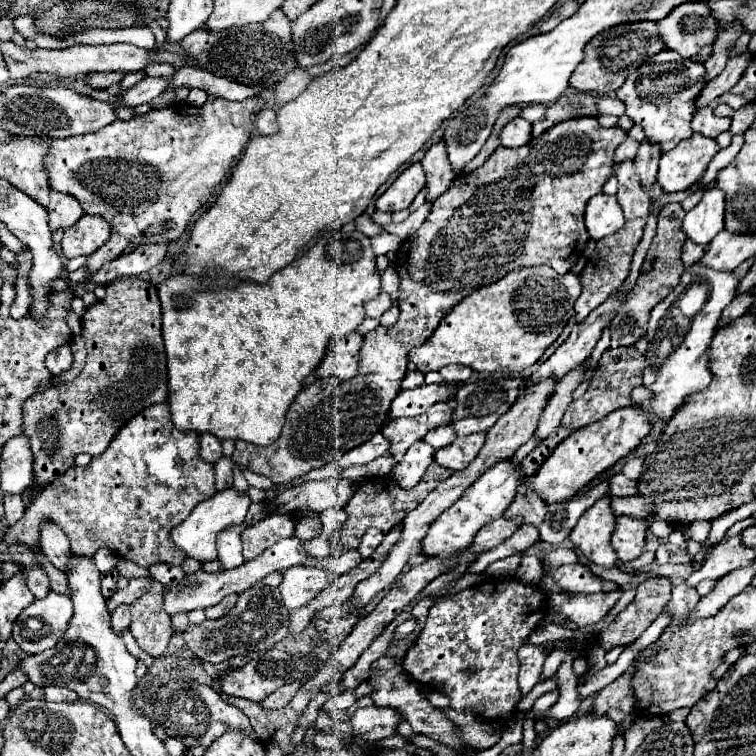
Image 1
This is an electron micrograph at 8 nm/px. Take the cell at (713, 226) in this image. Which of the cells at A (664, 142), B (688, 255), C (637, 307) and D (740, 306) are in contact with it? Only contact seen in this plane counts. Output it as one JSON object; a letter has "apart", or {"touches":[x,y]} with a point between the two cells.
{"A":"apart","B":{"touches":[696,242]},"C":{"touches":[682,228]},"D":"apart"}

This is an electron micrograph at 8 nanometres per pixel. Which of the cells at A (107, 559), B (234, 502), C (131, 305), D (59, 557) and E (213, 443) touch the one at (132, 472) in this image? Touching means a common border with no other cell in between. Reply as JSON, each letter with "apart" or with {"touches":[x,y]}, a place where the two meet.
{"A":{"touches":[108,549]},"B":{"touches":[184,519]},"C":{"touches":[125,424]},"D":{"touches":[59,528]},"E":{"touches":[199,453]}}

